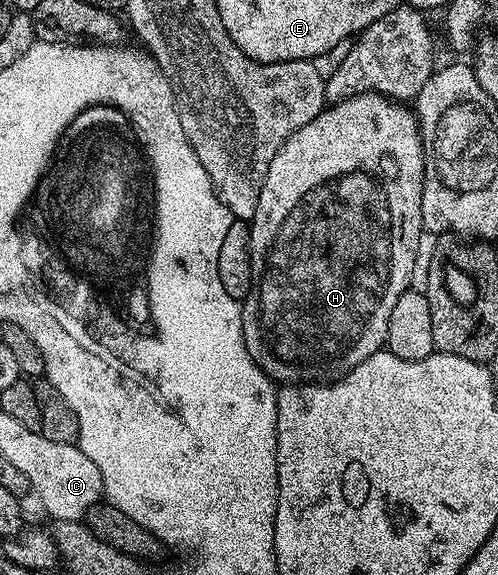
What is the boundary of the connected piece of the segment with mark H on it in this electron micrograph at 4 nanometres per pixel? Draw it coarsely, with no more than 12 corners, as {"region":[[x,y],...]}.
{"region":[[330,103],[249,224],[251,358],[386,347],[422,234],[412,107]]}

